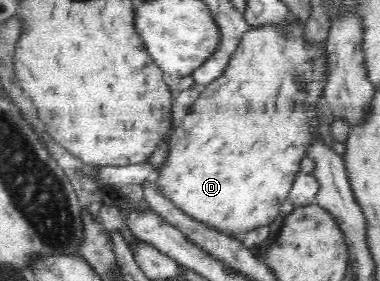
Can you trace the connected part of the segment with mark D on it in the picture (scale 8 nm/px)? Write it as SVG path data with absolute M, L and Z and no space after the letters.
M293 22L291 34L285 34L285 36L279 32L277 26L269 26L267 23L247 29L242 36L241 42L236 46L235 52L230 56L229 64L225 68L223 75L201 88L202 93L199 98L188 110L181 125L175 128L171 136L171 150L169 151L167 162L164 164L163 170L159 171L158 176L155 178L155 183L161 189L161 193L185 214L195 217L195 219L209 228L213 228L224 235L244 235L249 230L271 224L279 216L281 205L288 199L293 181L300 174L300 160L308 154L309 144L311 144L313 134L315 134L315 130L319 126L317 118L313 116L313 110L315 110L319 98L323 96L323 90L325 90L328 83L328 73L327 58L323 58L321 50L319 50L319 58L317 58L317 46L307 42L299 22Z

